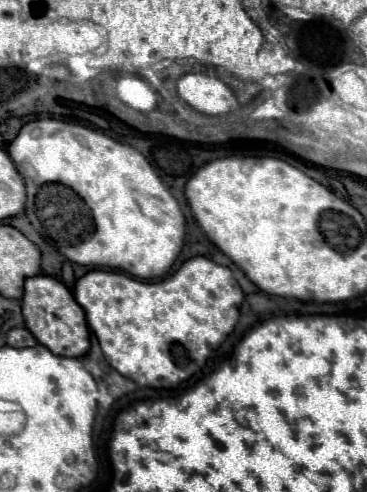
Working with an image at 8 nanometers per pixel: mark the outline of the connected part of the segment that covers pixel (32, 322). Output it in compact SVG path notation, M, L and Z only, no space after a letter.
M36 275L26 279L22 313L26 319L26 329L54 355L82 357L90 349L90 329L84 309L76 303L72 293L58 279L52 279L48 275Z

